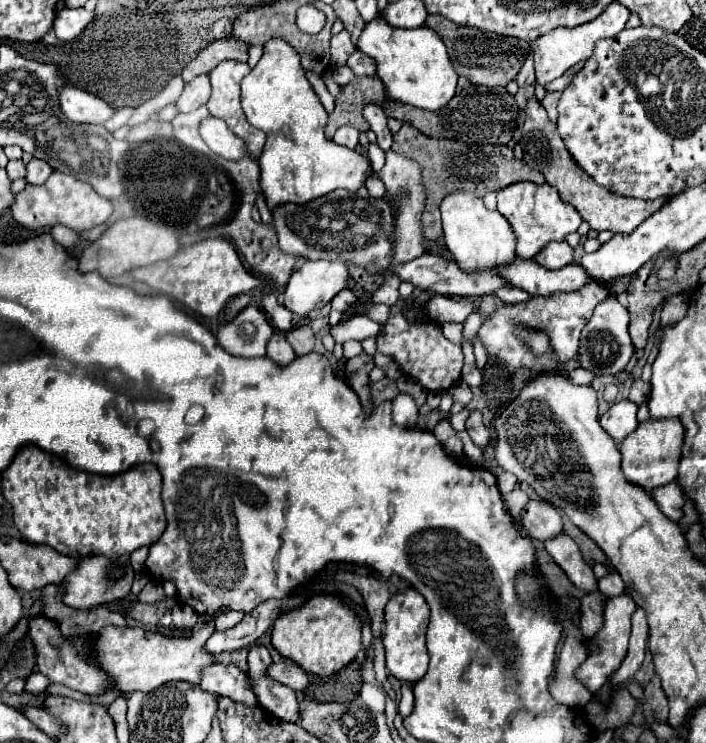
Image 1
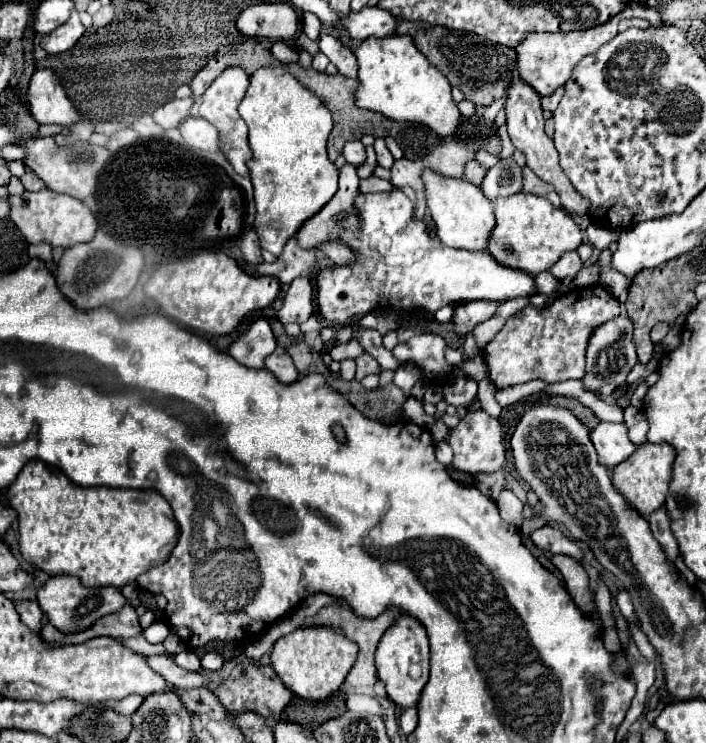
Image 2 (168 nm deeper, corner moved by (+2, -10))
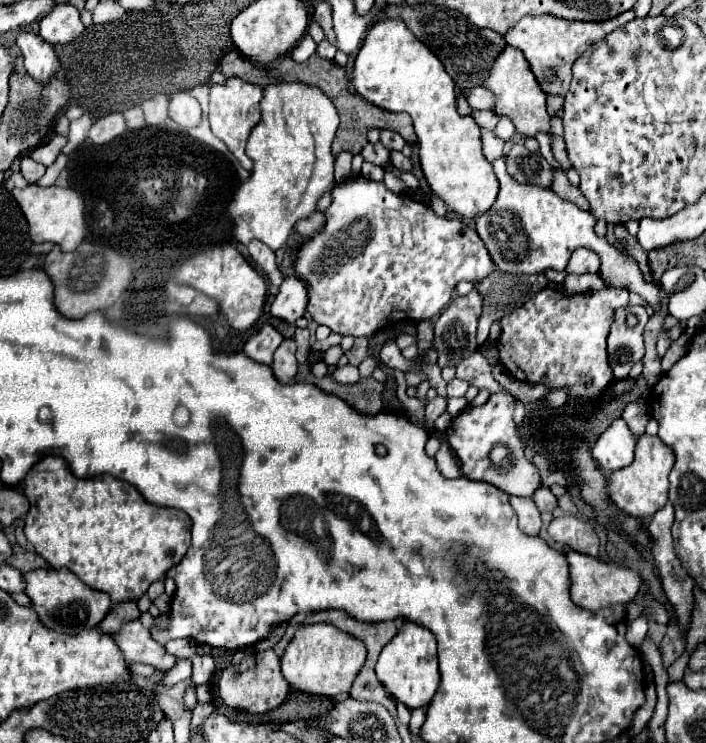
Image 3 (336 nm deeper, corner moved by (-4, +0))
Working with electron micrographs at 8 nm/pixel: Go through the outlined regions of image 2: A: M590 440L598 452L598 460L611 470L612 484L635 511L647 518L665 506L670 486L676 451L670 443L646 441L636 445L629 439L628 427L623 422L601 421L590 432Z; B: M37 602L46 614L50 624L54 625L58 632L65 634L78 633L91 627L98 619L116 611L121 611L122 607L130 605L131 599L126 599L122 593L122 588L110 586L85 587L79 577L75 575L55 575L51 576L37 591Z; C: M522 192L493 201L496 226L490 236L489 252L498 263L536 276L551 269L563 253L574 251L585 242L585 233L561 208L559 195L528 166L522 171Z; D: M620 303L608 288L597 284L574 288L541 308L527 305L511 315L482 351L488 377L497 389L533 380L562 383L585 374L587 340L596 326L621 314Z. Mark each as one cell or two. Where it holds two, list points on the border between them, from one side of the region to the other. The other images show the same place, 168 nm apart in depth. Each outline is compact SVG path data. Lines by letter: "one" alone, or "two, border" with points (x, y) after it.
A: two, border (637, 445), (628, 456), (610, 469)
B: one
C: two, border (522, 192), (545, 196), (560, 208)
D: one

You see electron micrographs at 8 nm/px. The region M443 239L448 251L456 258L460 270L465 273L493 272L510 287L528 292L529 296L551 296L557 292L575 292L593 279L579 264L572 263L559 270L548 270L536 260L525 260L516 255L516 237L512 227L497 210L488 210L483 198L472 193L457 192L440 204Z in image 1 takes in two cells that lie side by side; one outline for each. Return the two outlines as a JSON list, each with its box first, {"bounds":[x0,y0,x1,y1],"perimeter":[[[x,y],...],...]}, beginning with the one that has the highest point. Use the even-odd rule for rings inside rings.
[{"bounds":[440,192,516,273],"perimeter":[[[457,192],[440,204],[443,239],[448,251],[465,273],[489,272],[495,266],[508,264],[516,257],[516,237],[512,227],[497,210],[488,210],[483,198],[472,193]]]},{"bounds":[490,257,593,296],"perimeter":[[[514,257],[508,264],[500,264],[490,270],[510,287],[528,292],[529,296],[551,296],[557,292],[575,292],[593,279],[579,264],[572,263],[559,270],[548,270],[536,260]]]}]

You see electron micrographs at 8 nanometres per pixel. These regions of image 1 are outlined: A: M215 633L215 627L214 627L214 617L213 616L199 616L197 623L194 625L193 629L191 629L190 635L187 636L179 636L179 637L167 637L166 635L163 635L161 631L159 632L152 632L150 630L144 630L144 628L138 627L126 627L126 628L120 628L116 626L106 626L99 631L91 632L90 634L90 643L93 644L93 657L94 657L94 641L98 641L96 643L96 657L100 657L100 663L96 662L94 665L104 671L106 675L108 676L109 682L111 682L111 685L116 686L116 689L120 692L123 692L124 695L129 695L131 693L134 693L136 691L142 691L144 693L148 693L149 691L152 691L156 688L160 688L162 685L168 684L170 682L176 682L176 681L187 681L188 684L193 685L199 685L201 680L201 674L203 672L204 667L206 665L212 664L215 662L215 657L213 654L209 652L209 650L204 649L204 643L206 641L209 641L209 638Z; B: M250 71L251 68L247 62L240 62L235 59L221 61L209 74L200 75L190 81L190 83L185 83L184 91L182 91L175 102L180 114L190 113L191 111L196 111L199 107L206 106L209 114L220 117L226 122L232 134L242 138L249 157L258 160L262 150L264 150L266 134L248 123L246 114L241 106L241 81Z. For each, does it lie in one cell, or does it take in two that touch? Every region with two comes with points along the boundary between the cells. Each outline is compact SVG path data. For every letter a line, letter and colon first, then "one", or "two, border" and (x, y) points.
A: one
B: two, border (209, 74), (210, 94), (205, 102), (206, 105)

